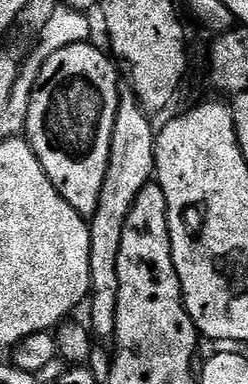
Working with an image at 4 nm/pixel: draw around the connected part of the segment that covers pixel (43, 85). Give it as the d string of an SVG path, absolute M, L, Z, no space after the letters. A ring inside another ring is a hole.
M87 42L64 46L64 50L56 50L56 54L44 62L44 70L40 70L32 94L24 131L25 139L29 140L36 158L40 158L40 166L44 166L52 186L56 186L58 193L85 220L94 216L96 206L99 205L100 191L111 154L112 126L116 122L120 87L119 69L115 61L105 51L102 53L92 45L93 43Z

